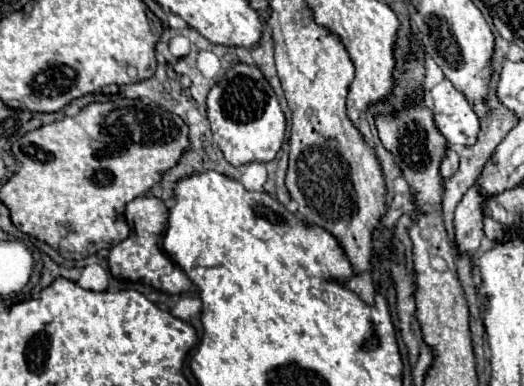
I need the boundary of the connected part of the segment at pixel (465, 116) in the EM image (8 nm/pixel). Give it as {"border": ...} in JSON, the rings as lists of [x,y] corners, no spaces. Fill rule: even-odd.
{"border":[[[442,80],[430,90],[436,112],[436,126],[448,144],[472,146],[478,140],[480,120],[466,98],[452,86],[450,80]]]}

